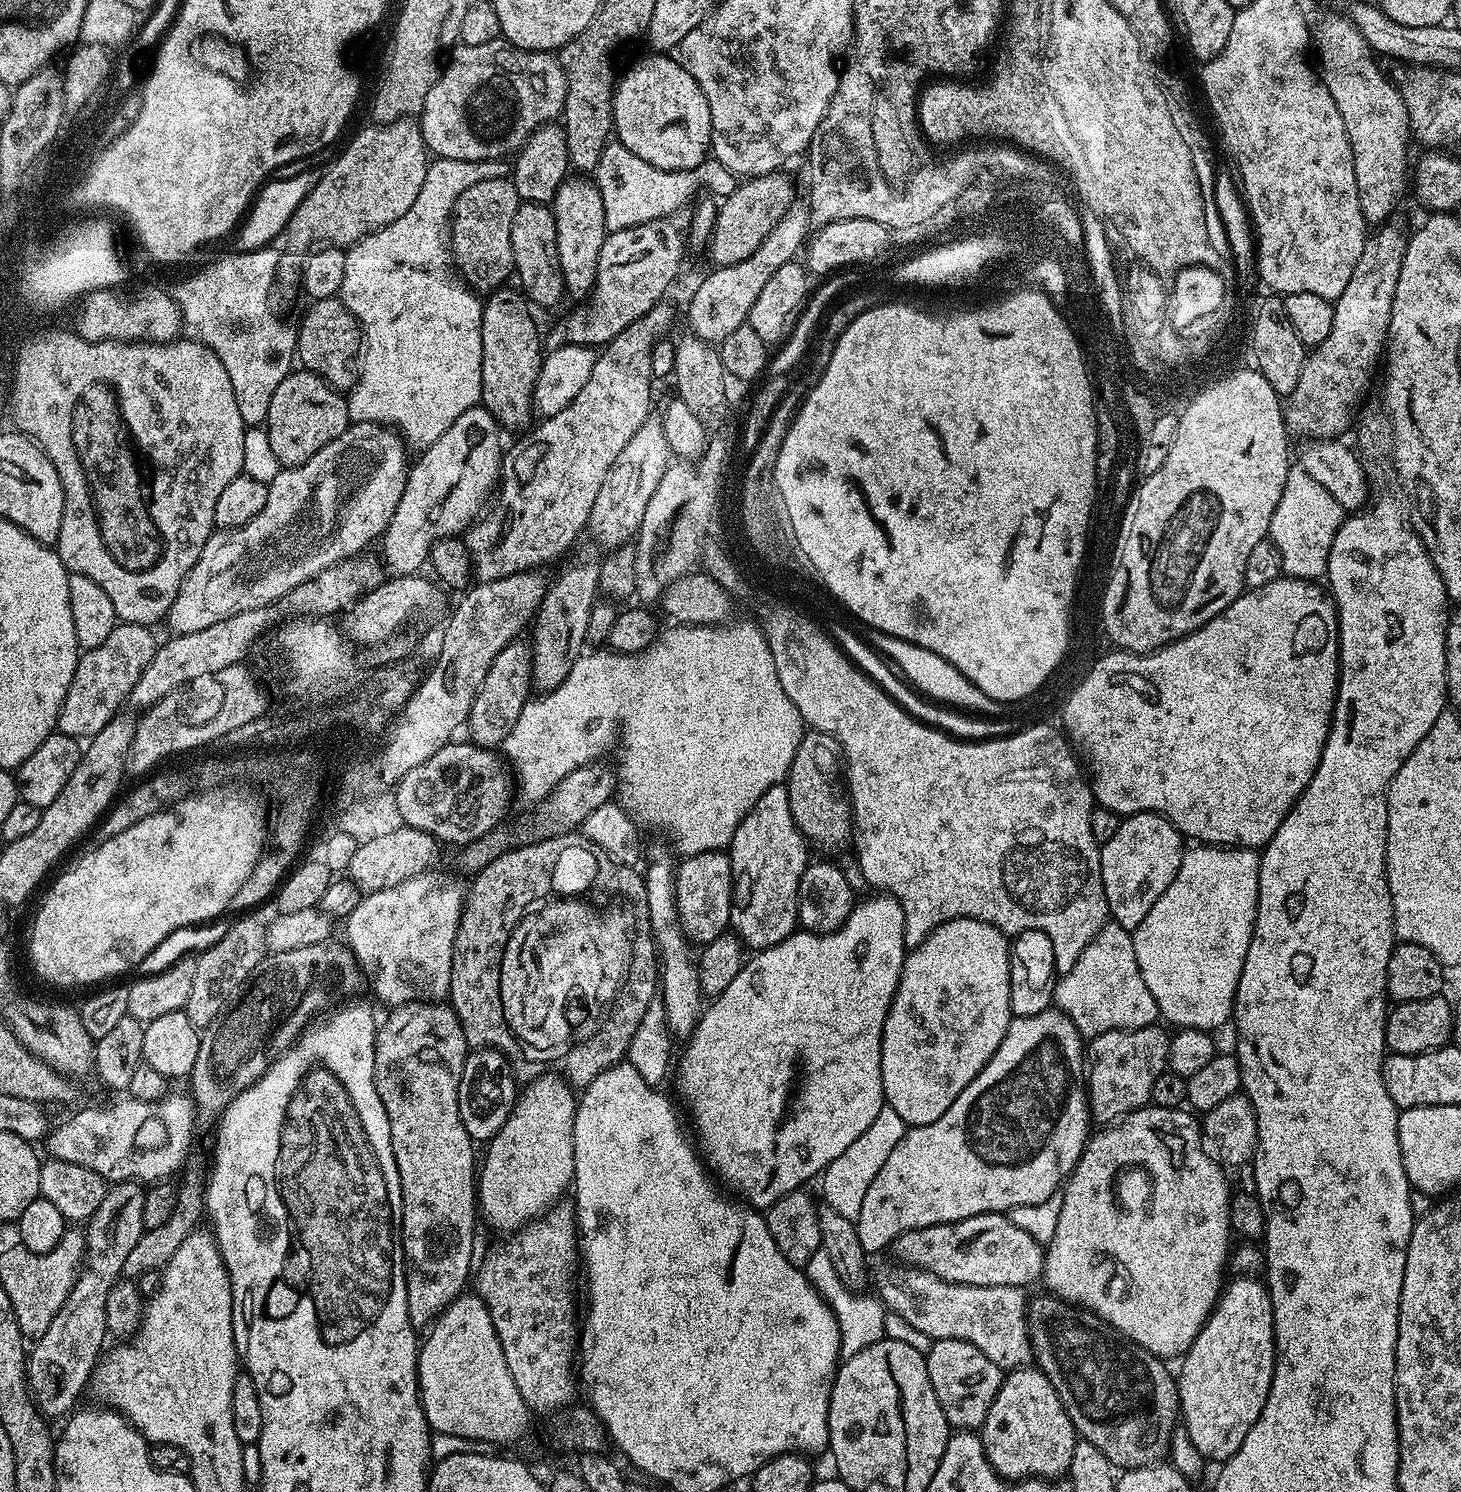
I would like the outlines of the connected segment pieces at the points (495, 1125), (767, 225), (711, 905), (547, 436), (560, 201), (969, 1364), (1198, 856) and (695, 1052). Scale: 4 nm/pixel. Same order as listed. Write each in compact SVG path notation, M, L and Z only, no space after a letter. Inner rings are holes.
M478 1048L469 1051L466 1066L462 1070L462 1078L458 1082L458 1114L462 1118L466 1130L471 1134L473 1141L487 1142L492 1139L494 1134L498 1134L498 1130L502 1130L502 1122L506 1122L510 1110L515 1106L517 1095L517 1077L503 1054L497 1052L494 1048Z
M783 171L771 172L765 176L754 176L745 179L716 210L716 221L712 237L706 249L706 255L717 268L734 266L734 262L742 262L742 258L750 258L754 250L762 244L764 239L778 226L778 222L790 210L790 206L797 199L790 181L784 177Z
M727 851L685 856L676 869L676 909L689 941L703 946L729 931L732 913L732 857Z
M661 302L655 304L646 314L642 314L642 318L630 322L630 326L626 326L626 330L622 330L622 334L618 334L608 344L603 345L599 349L596 361L594 362L594 370L590 370L590 379L586 381L586 386L582 386L581 392L575 396L574 402L570 402L570 406L566 406L566 410L558 410L558 414L541 419L539 421L541 424L538 425L539 423L537 423L531 430L525 431L521 435L525 436L517 444L512 444L509 448L507 445L500 462L500 478L498 481L498 496L500 492L501 508L500 517L496 517L492 512L485 511L482 519L479 522L469 524L462 536L472 559L472 570L477 581L497 580L498 578L506 578L510 574L543 569L543 564L548 564L551 560L558 559L579 538L580 531L583 533L587 529L588 519L594 510L594 498L598 498L598 489L601 488L602 481L606 479L606 474L610 474L610 466L614 466L614 458L618 458L618 454L622 454L623 448L626 447L626 442L630 442L630 438L634 438L634 434L650 418L651 412L648 411L652 408L652 383L654 383L652 375L652 351L658 341L665 339L669 335L668 331L671 330L672 323L675 320L675 310L668 305L668 302Z
M568 178L558 188L550 201L552 213L556 215L556 233L558 234L558 260L564 279L564 291L576 302L584 302L591 297L592 287L598 274L598 254L604 245L606 229L604 226L604 207L602 194L595 183L588 178Z
M935 1339L929 1345L925 1360L931 1385L949 1425L956 1430L979 1429L1004 1381L1002 1369L990 1362L978 1346L964 1339Z
M1231 846L1192 847L1185 851L1174 882L1166 886L1162 898L1154 902L1150 914L1146 914L1131 933L1142 982L1146 982L1150 994L1154 994L1161 1017L1165 1021L1168 1019L1169 1025L1176 1024L1177 1029L1197 1028L1212 1032L1227 1020L1229 1023L1234 1016L1238 980L1242 978L1242 966L1246 962L1246 950L1250 950L1258 910L1260 852L1254 848Z
M887 894L872 895L876 896L866 897L861 904L860 901L853 903L852 913L849 914L847 922L840 927L839 932L818 933L797 930L782 942L759 949L753 955L756 956L753 960L752 957L745 959L744 966L734 978L734 982L730 982L728 989L709 1003L712 1004L709 1008L707 1005L703 1009L695 1031L687 1037L685 1044L688 1045L685 1046L684 1053L681 1056L679 1053L678 1063L674 1068L674 1080L676 1076L676 1088L680 1091L689 1114L692 1115L692 1124L697 1132L695 1135L706 1157L707 1167L721 1181L724 1179L738 1195L745 1196L740 1198L757 1210L771 1208L774 1202L778 1202L778 1198L803 1189L804 1183L814 1179L815 1176L817 1179L824 1169L830 1166L830 1162L834 1162L834 1158L839 1158L855 1140L866 1134L870 1122L878 1118L878 1110L886 1106L882 1086L882 1034L892 999L896 996L902 978L906 945L904 915L900 903Z

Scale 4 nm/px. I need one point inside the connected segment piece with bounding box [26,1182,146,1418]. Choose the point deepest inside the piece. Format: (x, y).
(59, 1366)

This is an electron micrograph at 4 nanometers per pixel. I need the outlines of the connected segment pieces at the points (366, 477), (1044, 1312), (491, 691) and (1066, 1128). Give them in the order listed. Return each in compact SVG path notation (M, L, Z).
M370 422L349 423L348 428L341 436L334 438L334 442L330 442L326 446L322 446L322 450L318 450L318 454L314 454L314 458L310 458L306 462L302 462L297 468L281 467L280 473L272 479L268 485L268 493L266 494L266 506L262 506L262 514L258 514L254 518L250 518L250 522L246 522L246 526L241 528L225 528L223 530L213 531L212 537L206 542L206 546L202 550L202 554L198 558L198 562L194 562L194 566L186 574L186 578L182 582L182 586L178 590L178 594L174 598L174 602L170 606L166 617L166 624L169 624L175 635L194 634L198 630L206 630L206 626L214 626L214 622L222 622L226 618L234 618L234 614L242 614L246 610L254 610L255 608L267 608L283 601L284 597L290 594L290 590L294 590L298 586L302 586L302 582L306 582L310 578L314 578L322 570L326 570L330 566L337 564L339 560L347 560L355 557L368 543L377 541L390 522L390 518L394 518L394 510L398 510L398 502L404 493L404 487L408 481L408 470L410 467L409 449L406 447L399 432L385 428L383 424L371 424Z
M1043 1294L1044 1296L1032 1296L1028 1302L1028 1337L1032 1343L1032 1355L1035 1363L1041 1372L1048 1376L1048 1380L1054 1386L1054 1390L1058 1394L1058 1398L1062 1402L1062 1406L1066 1410L1066 1414L1070 1418L1070 1422L1076 1427L1076 1435L1079 1439L1090 1442L1094 1446L1098 1446L1098 1450L1102 1450L1102 1454L1106 1454L1106 1458L1110 1458L1110 1462L1120 1470L1129 1468L1141 1468L1147 1464L1161 1463L1169 1455L1169 1444L1172 1434L1178 1427L1178 1417L1180 1416L1180 1390L1178 1380L1175 1375L1168 1373L1168 1368L1163 1359L1154 1354L1150 1354L1144 1348L1139 1348L1133 1340L1128 1340L1116 1328L1111 1328L1109 1324L1105 1324L1103 1320L1098 1320L1096 1315L1089 1312L1086 1308L1081 1308L1074 1304L1069 1304L1067 1300L1060 1299L1059 1296L1051 1294Z
M517 638L507 644L490 662L490 670L486 670L486 678L482 678L482 686L474 698L474 706L468 715L467 731L472 731L471 743L480 745L485 750L495 749L503 745L508 737L508 729L514 726L518 714L522 714L524 705L530 699L528 690L533 689L532 682L532 650L523 639Z
M1055 1006L1048 1008L1042 1014L1015 1017L1012 1025L1006 1030L1006 1038L1002 1038L1002 1046L994 1050L994 1058L990 1058L990 1062L986 1062L978 1078L974 1078L974 1082L970 1082L970 1086L966 1086L966 1090L962 1090L962 1094L954 1098L954 1106L950 1106L950 1110L946 1110L946 1114L942 1114L938 1122L921 1128L909 1127L905 1131L902 1142L898 1142L898 1146L890 1150L890 1158L886 1158L882 1170L878 1170L878 1178L870 1182L870 1190L866 1190L866 1198L862 1198L860 1219L855 1221L858 1239L864 1251L873 1254L879 1248L886 1247L887 1244L888 1247L895 1245L898 1237L910 1230L918 1230L935 1224L953 1224L959 1220L974 1218L983 1212L1006 1214L1018 1206L1034 1206L1038 1202L1046 1202L1061 1191L1062 1185L1076 1169L1076 1164L1084 1153L1084 1146L1090 1139L1088 1124L1090 1125L1090 1113L1086 1091L1086 1044L1080 1031L1074 1026L1074 1022L1070 1022L1067 1014Z

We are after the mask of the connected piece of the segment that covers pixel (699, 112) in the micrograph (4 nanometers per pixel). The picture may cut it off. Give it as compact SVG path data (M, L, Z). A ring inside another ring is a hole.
M652 54L644 56L633 68L624 72L624 77L617 79L612 94L612 123L615 139L630 154L638 154L642 162L650 162L650 166L658 166L658 170L674 170L690 172L699 169L704 155L709 155L712 147L712 127L710 126L710 106L706 106L706 94L702 94L702 86L690 78L690 74L680 65L679 59L668 54Z

